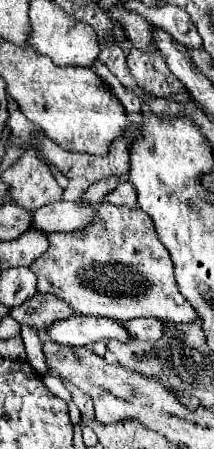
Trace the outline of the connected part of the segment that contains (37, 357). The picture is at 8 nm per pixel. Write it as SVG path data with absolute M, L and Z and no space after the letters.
M21 326L21 338L23 338L23 344L25 344L25 350L27 350L27 360L29 364L41 374L41 376L47 376L49 374L49 366L45 364L45 354L43 354L43 348L41 348L41 340L37 336L37 332L33 332L29 326Z

